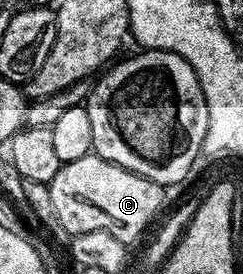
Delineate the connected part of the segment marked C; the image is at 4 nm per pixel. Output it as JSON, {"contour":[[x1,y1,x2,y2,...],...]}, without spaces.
{"contour":[[94,155,60,164,49,184,53,211,57,211,57,219,70,235,109,231,125,243,132,243,146,231,147,224,158,215,165,193,164,186,156,181]]}

